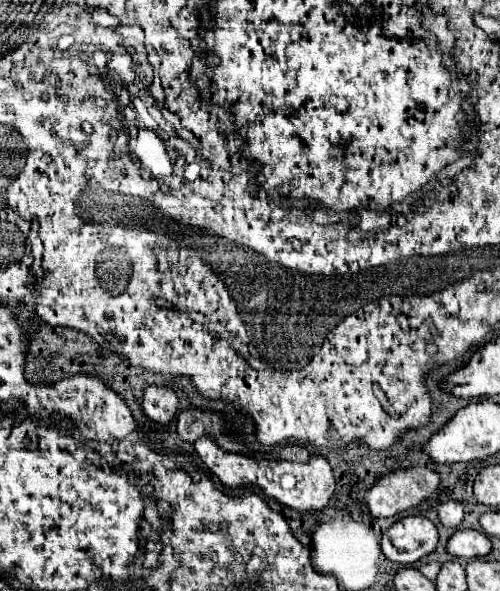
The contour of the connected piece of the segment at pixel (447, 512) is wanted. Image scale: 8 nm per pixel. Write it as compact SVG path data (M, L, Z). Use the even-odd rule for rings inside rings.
M447 501L443 505L439 505L439 521L445 525L445 527L451 527L451 529L457 529L465 517L463 513L463 507L459 501Z

